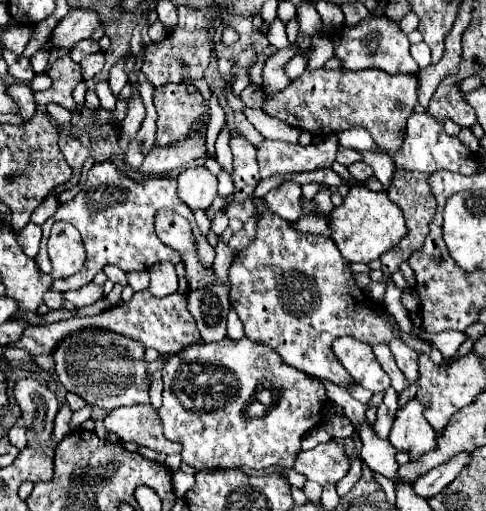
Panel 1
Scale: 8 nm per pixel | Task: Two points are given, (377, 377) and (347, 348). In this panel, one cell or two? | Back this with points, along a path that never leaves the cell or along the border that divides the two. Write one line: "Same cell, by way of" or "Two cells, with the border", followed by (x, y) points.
Same cell, by way of (360, 353)

